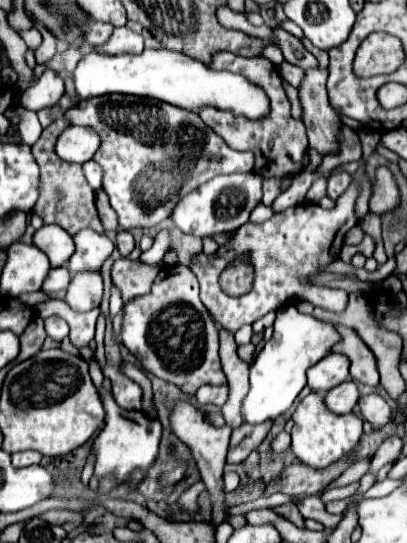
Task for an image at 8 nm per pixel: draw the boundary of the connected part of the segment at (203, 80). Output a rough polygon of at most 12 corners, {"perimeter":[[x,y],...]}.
{"perimeter":[[165,48],[91,50],[73,70],[81,100],[117,92],[193,112],[269,112],[241,74]]}

